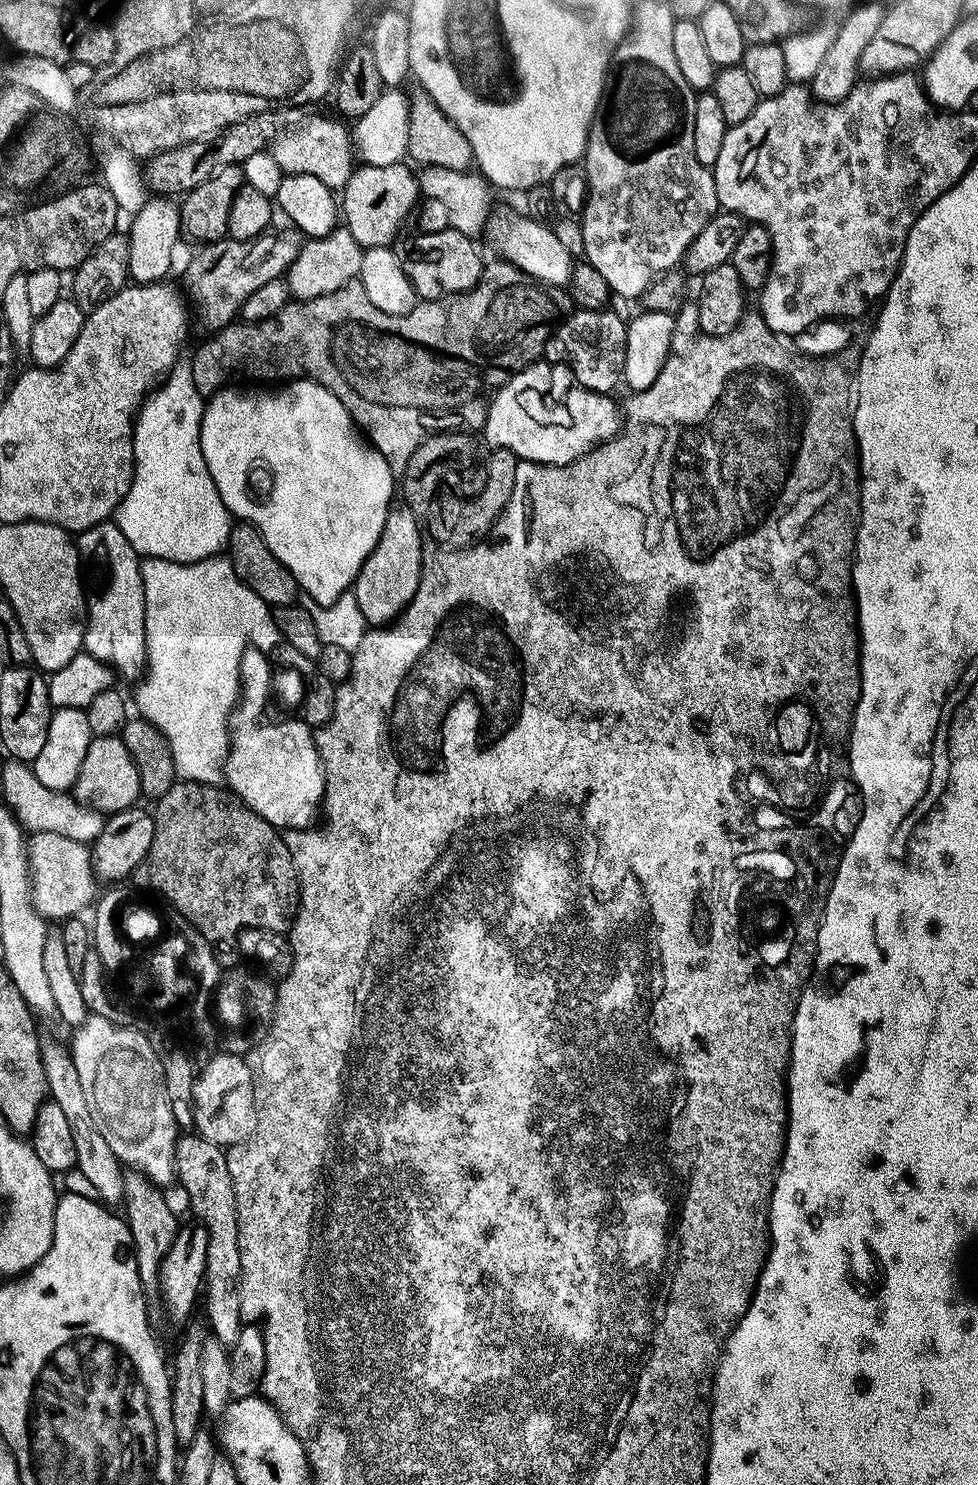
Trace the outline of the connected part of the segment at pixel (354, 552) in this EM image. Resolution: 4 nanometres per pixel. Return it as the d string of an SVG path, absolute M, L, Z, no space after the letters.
M293 380L283 385L277 392L235 392L235 387L225 386L214 393L204 405L202 425L202 447L206 466L210 470L210 478L214 478L214 486L218 486L218 494L229 512L237 521L253 524L266 538L266 546L274 550L274 558L294 574L304 596L314 598L322 606L330 606L330 602L338 602L342 593L349 591L355 585L356 576L366 558L374 550L378 538L386 531L384 524L388 520L388 507L392 504L392 488L394 492L394 473L382 458L382 454L368 443L359 428L350 418L346 406L326 390L326 386L316 384L313 380Z

